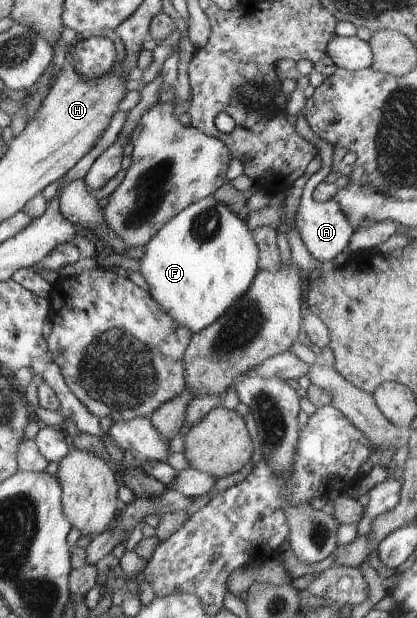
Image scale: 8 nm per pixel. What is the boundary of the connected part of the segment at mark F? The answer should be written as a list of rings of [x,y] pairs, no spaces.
[[[213,196],[204,197],[202,200],[187,206],[182,212],[179,212],[172,220],[169,220],[162,226],[159,232],[156,232],[156,234],[152,236],[152,238],[144,245],[144,250],[144,255],[139,258],[140,270],[138,272],[148,283],[148,292],[164,312],[167,312],[178,324],[185,325],[186,328],[189,328],[193,334],[200,332],[202,329],[210,326],[213,322],[216,322],[216,320],[218,320],[218,318],[220,318],[220,316],[222,316],[236,300],[241,296],[244,296],[259,272],[259,250],[251,230],[248,229],[247,222],[243,221],[239,216],[236,216],[236,214],[229,209],[228,205],[218,202]]]

